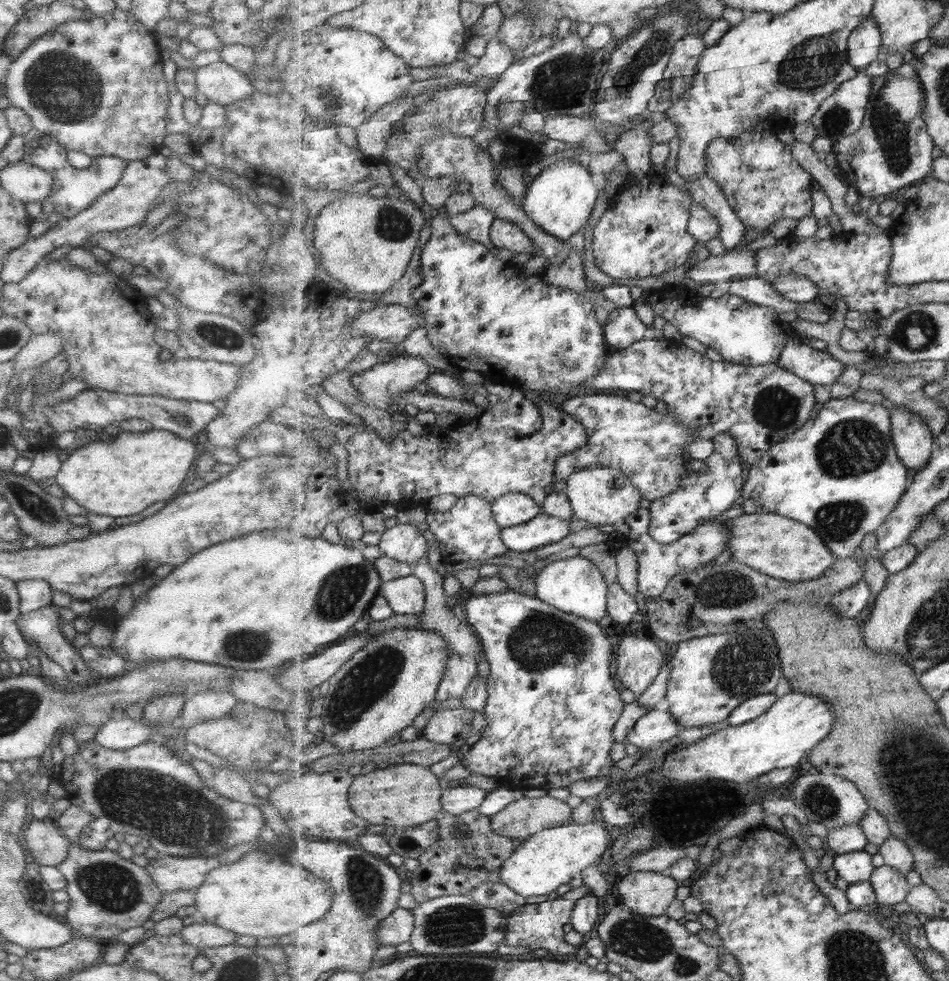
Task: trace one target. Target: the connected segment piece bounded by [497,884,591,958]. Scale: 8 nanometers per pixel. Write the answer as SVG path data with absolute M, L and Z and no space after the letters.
M581 885L571 888L562 896L555 899L546 900L537 904L526 904L508 917L508 929L502 946L497 950L502 958L522 958L537 949L545 949L553 955L575 956L577 947L565 942L565 924L569 924L572 919L575 905L586 894L591 892L589 886Z

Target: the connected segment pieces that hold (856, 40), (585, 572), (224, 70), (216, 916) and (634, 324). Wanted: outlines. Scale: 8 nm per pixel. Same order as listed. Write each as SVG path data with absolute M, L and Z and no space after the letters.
M871 16L858 26L849 38L849 61L851 66L863 71L871 62L882 57L882 34Z
M579 554L544 565L537 577L537 594L551 606L581 618L600 621L609 616L609 585L604 574L592 560Z
M220 60L196 67L193 71L196 92L207 102L222 107L245 98L251 91L257 89L257 85L252 84L247 75Z
M261 849L259 852L243 854L235 862L219 865L211 869L203 879L203 882L195 889L192 907L198 921L209 922L223 930L228 930L237 936L252 936L263 938L263 942L271 941L283 934L289 934L295 926L311 925L322 919L334 905L334 890L328 886L326 880L319 880L318 875L311 874L309 870L289 866L273 856L265 856Z
M619 305L618 309L609 313L604 325L606 341L618 350L643 340L649 330L649 326L637 316L633 307L627 305Z

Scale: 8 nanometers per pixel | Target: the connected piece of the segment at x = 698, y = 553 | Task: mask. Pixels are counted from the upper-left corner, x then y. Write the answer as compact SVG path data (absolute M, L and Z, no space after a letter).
M639 507L633 514L626 518L625 522L629 526L629 532L620 534L614 539L609 539L608 543L611 550L615 553L620 548L631 548L636 555L638 562L637 587L640 598L658 598L665 592L669 581L675 578L684 570L695 570L702 566L707 566L713 562L723 550L728 549L728 540L730 539L730 530L724 522L703 523L697 526L689 534L683 535L680 540L671 544L665 544L654 539L650 535L650 510Z

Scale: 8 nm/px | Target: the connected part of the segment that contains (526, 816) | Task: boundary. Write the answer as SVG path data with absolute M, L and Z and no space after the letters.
M553 796L526 798L513 802L492 817L494 830L515 840L531 838L547 828L563 826L571 821L573 808Z

